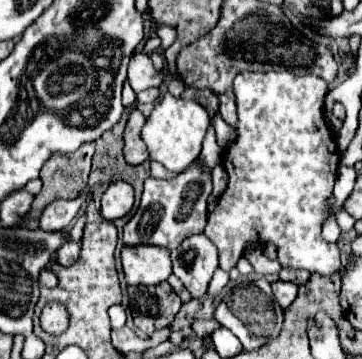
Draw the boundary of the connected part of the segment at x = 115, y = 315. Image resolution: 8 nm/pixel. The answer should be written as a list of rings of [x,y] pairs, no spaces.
[[[120,304],[112,306],[108,310],[108,314],[110,314],[110,320],[112,320],[112,328],[122,328],[126,324],[126,312],[124,312],[124,308]]]

